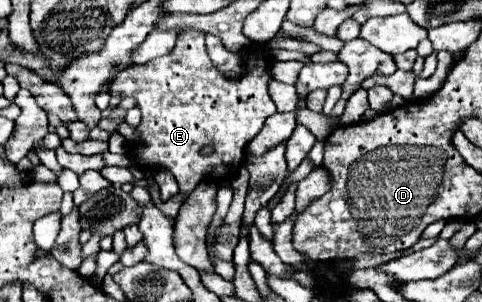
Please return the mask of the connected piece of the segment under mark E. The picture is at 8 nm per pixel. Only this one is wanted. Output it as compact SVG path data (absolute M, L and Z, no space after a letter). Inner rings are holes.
M187 28L179 34L175 48L167 56L155 58L143 66L129 66L121 74L117 74L117 78L111 82L111 96L135 98L137 108L141 110L141 124L135 128L137 144L131 142L133 160L145 168L171 172L179 184L183 198L187 198L201 182L221 182L237 174L237 168L245 160L245 146L251 142L251 138L255 138L255 134L259 134L261 124L265 124L265 120L277 112L275 102L267 92L267 86L273 80L271 58L261 54L263 52L247 50L245 70L239 78L229 78L221 74L211 62L205 48L205 34ZM205 144L211 144L215 148L215 154L209 158L201 156L201 148Z

